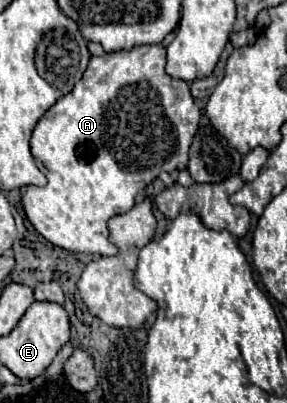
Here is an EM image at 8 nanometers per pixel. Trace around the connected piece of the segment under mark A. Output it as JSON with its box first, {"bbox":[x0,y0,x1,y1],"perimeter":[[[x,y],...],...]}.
{"bbox":[22,45,200,255],"perimeter":[[[140,45],[130,51],[92,57],[72,93],[58,99],[36,123],[30,149],[36,167],[46,175],[48,183],[46,187],[26,187],[22,205],[28,221],[52,245],[72,253],[116,255],[118,249],[110,241],[108,219],[130,211],[136,195],[160,171],[176,171],[188,165],[188,149],[198,129],[200,109],[190,95],[188,83],[166,75],[164,65],[166,49],[162,45]]]}

